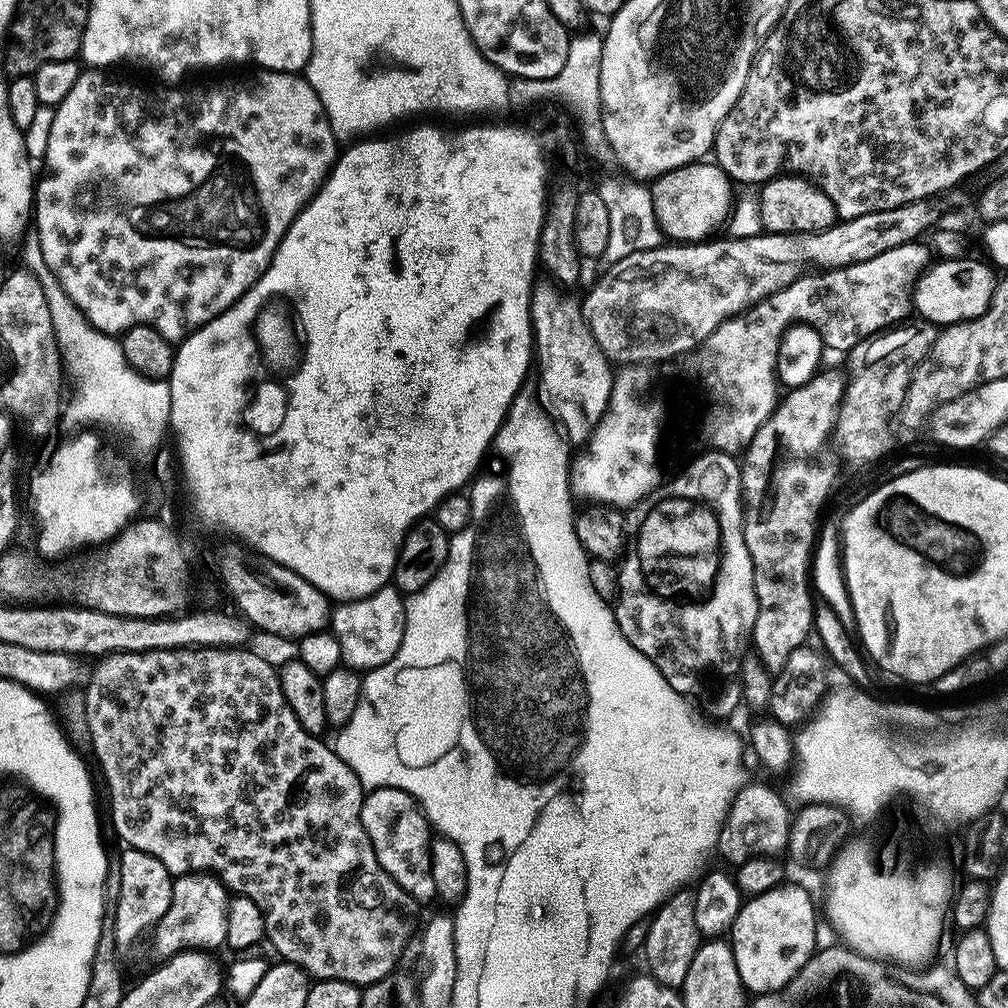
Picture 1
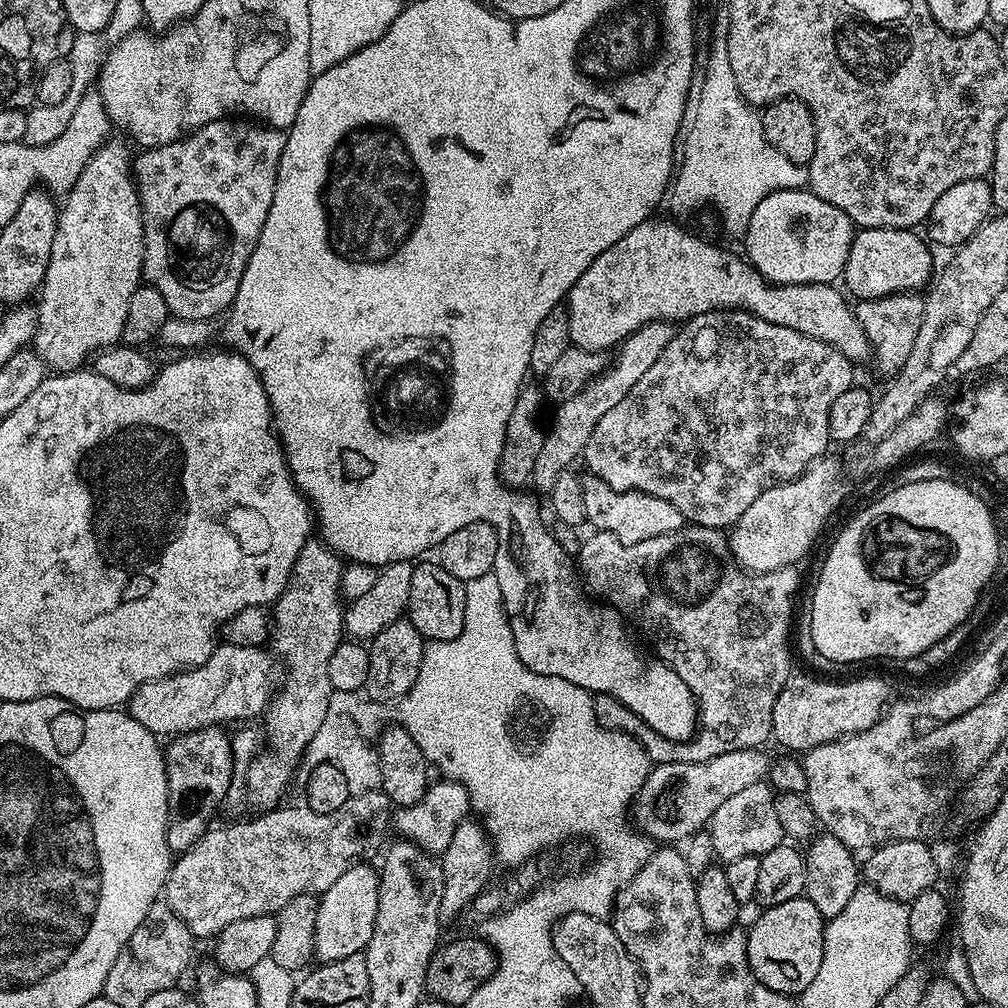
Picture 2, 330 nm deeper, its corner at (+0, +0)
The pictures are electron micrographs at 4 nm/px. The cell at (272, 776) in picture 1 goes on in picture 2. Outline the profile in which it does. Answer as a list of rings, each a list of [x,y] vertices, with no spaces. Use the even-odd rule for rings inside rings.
[[[220,726],[181,732],[167,741],[164,769],[168,779],[168,847],[173,853],[187,852],[209,831],[212,815],[228,792],[232,780],[232,742]]]

